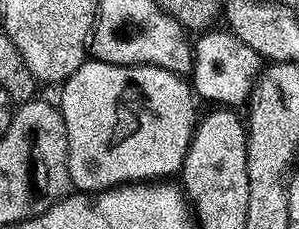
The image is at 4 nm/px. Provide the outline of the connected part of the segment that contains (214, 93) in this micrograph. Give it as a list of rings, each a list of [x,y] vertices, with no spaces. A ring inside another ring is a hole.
[[[206,31],[199,41],[193,42],[194,67],[192,70],[192,88],[199,98],[214,101],[218,107],[245,106],[254,88],[254,80],[260,72],[260,58],[248,43],[240,43],[228,31]]]

